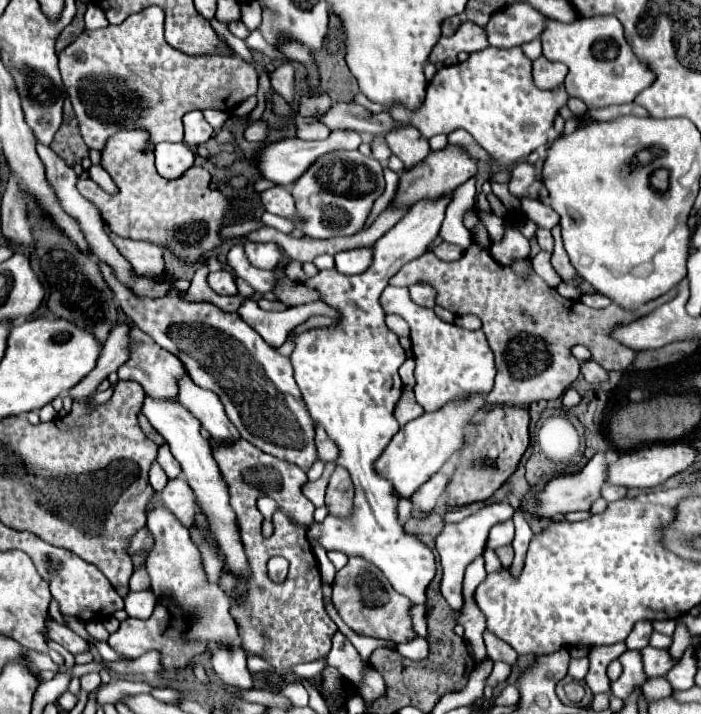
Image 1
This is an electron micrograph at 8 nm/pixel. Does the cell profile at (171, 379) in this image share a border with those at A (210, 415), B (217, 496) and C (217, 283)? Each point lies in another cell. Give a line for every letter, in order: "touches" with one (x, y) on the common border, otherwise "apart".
A: touches (178, 386)
B: touches (161, 399)
C: apart

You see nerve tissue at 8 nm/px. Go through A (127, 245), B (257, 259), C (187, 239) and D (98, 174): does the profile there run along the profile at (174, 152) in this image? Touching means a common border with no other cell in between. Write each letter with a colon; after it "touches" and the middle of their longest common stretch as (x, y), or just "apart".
A: apart
B: apart
C: touches (164, 176)
D: apart

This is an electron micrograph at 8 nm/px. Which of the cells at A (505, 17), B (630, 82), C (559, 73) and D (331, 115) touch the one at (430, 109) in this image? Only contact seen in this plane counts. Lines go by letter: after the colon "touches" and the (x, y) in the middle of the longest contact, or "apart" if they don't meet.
A: touches (503, 48)
B: touches (565, 90)
C: touches (537, 85)
D: touches (394, 118)

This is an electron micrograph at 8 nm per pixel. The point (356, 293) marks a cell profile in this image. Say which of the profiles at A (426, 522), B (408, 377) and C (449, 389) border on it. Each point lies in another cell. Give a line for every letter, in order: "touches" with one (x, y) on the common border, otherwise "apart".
A: touches (414, 535)
B: touches (399, 374)
C: touches (381, 303)

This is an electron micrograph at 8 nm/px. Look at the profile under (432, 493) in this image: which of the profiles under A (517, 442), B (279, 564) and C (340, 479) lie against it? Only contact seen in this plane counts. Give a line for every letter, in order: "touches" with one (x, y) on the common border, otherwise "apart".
A: touches (447, 485)
B: apart
C: apart

